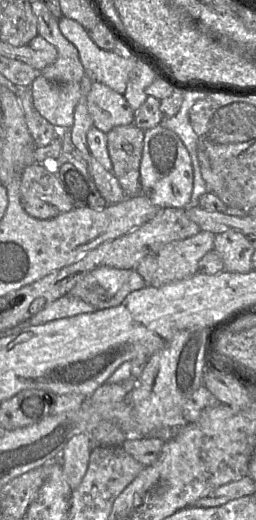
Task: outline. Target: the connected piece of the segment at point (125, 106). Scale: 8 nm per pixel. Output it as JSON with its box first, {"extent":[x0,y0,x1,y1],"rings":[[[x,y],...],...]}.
{"extent":[87,81,135,134],"rings":[[[97,81],[91,85],[87,107],[94,127],[105,134],[116,126],[132,125],[134,122],[135,111],[124,96]]]}

